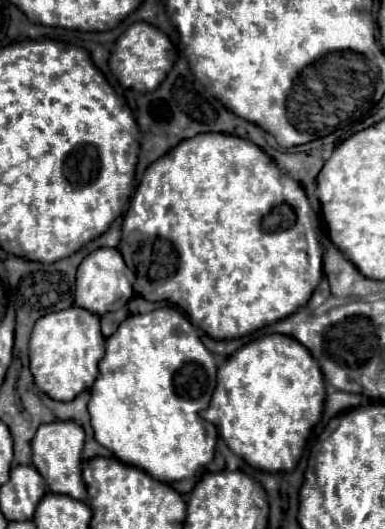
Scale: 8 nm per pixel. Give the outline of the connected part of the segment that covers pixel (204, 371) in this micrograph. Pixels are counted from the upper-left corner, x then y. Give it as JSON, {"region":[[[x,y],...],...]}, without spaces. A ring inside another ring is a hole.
{"region":[[[160,307],[146,315],[126,317],[118,331],[106,339],[106,355],[100,361],[100,377],[92,385],[88,413],[96,441],[120,461],[146,471],[162,483],[182,481],[214,459],[218,429],[200,417],[216,387],[216,361],[204,347],[198,329],[176,307]]]}

